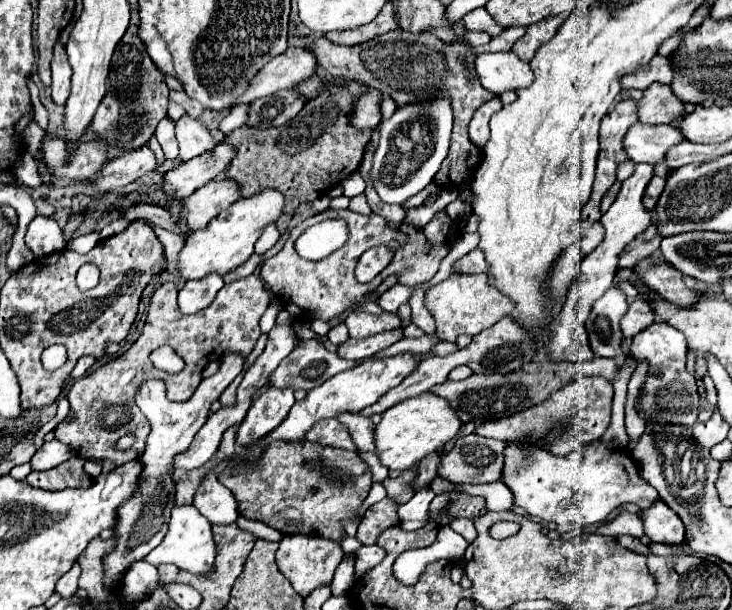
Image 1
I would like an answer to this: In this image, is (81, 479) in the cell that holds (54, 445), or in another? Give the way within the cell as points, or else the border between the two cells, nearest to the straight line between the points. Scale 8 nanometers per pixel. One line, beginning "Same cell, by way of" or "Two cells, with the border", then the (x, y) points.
Two cells, with the border (32, 471), (53, 469), (75, 456)

